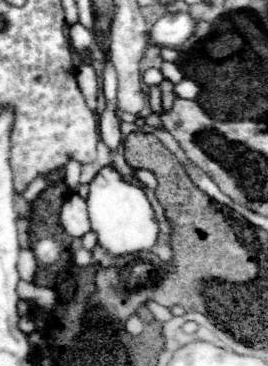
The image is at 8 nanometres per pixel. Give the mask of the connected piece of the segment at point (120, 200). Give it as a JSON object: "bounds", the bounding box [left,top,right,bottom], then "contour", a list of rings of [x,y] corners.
{"bounds":[87,167,159,255],"contour":[[[105,167],[91,181],[87,207],[91,217],[91,229],[99,235],[97,243],[105,247],[111,255],[129,255],[135,251],[151,249],[155,245],[159,227],[143,189],[135,183],[125,181],[113,167]]]}

